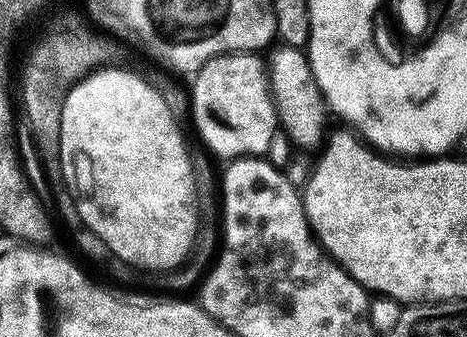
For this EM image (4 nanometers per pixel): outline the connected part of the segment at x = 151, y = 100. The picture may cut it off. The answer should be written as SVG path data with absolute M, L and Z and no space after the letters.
M124 67L99 68L91 72L83 80L77 82L65 95L62 107L60 163L64 175L65 186L74 188L74 196L78 215L81 216L83 228L89 229L106 243L109 254L128 265L137 265L140 269L170 269L175 270L189 260L193 252L197 229L197 192L196 177L193 173L194 161L188 158L188 149L184 146L184 137L176 126L177 118L172 116L163 95L155 84L143 81L136 73L127 73Z

